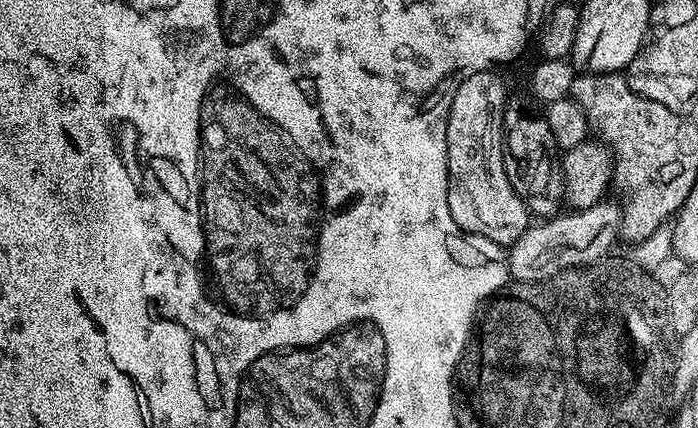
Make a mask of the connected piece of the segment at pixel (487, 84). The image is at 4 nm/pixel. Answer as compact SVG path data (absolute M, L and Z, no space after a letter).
M499 71L470 74L452 93L446 126L448 205L450 218L462 231L489 244L509 246L530 225L524 199L510 186L504 165L504 110L510 103L508 88Z

